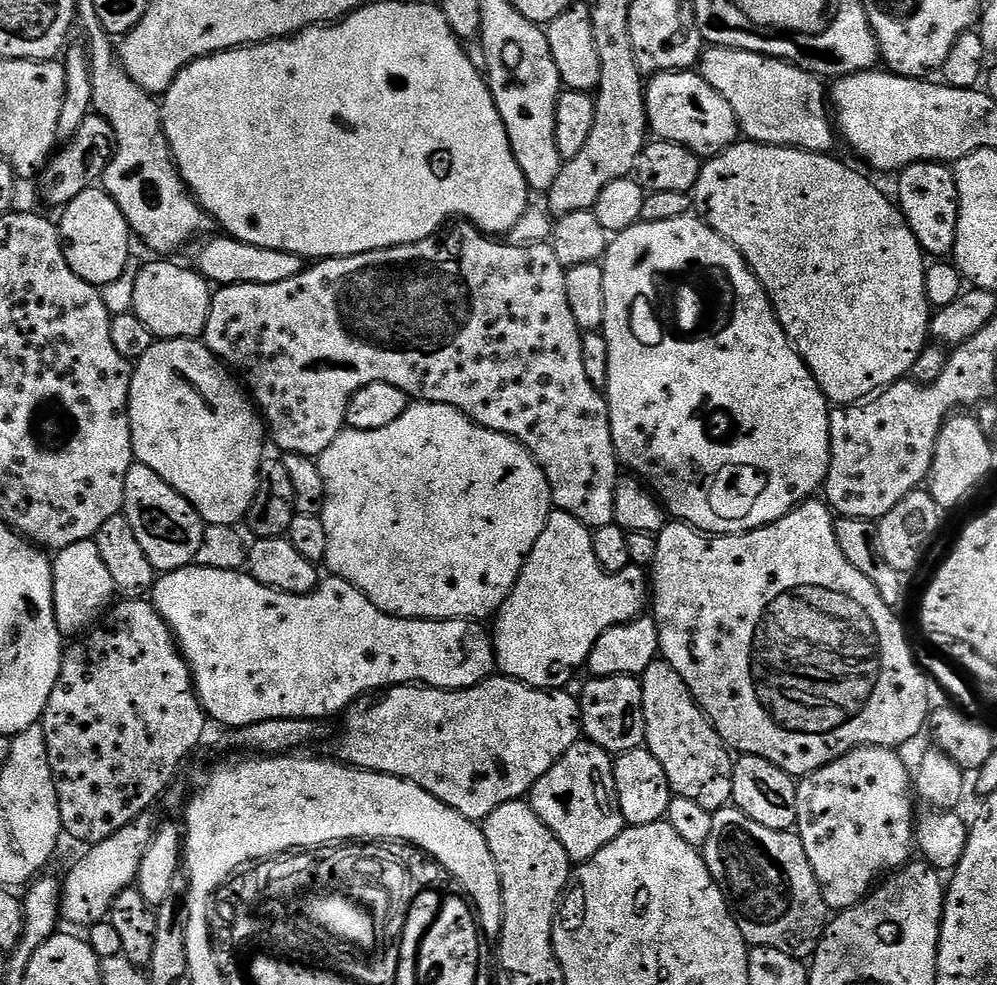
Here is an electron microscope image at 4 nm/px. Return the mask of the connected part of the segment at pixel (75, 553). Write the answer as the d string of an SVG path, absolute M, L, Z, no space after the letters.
M93 539L61 549L57 556L53 561L53 612L61 635L72 638L87 631L101 617L116 591Z

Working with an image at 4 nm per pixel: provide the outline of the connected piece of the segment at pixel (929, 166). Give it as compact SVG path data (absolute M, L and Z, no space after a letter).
M921 160L899 173L898 197L900 213L906 218L914 238L918 238L920 249L932 258L951 257L954 242L958 238L958 186L953 169L944 162Z

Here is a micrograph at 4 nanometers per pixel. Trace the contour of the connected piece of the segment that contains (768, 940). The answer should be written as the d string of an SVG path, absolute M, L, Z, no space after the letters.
M735 806L720 808L712 813L712 821L714 826L710 829L710 838L706 838L702 849L702 855L706 866L710 870L710 874L716 880L721 888L726 890L726 895L730 901L730 907L737 919L736 925L741 934L749 945L758 948L773 948L774 950L782 950L782 954L790 954L795 960L807 961L816 955L816 947L820 945L820 939L824 936L824 930L830 923L830 909L826 901L822 898L822 890L818 878L814 874L814 870L810 866L810 858L806 858L806 850L802 846L799 835L795 831L779 832L778 830L770 830L766 826L762 826L758 822L754 822L746 813L740 811Z

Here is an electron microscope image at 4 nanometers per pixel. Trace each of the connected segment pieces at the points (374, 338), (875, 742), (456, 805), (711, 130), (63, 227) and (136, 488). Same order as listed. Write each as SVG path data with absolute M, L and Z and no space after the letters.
M456 222L447 230L441 230L422 242L403 244L397 248L379 248L373 252L342 256L335 260L321 260L305 267L294 278L286 278L286 282L225 284L212 293L212 305L202 340L242 381L266 425L271 443L273 440L281 448L281 453L293 452L299 456L319 457L326 446L330 446L330 442L334 442L334 438L338 438L338 434L344 431L346 410L353 394L362 390L362 386L386 382L390 386L398 386L398 390L405 392L413 401L454 406L475 424L513 436L518 443L528 448L528 453L539 462L540 469L546 474L553 505L559 511L578 518L589 530L601 528L614 521L615 492L622 468L618 463L610 430L605 393L590 386L590 378L586 378L586 370L582 366L582 333L574 322L570 302L566 302L566 269L558 262L558 254L554 254L551 243L500 243L504 242L497 242L471 222Z
M823 499L805 500L773 524L734 536L717 536L699 531L691 524L668 522L656 536L656 541L658 554L654 554L650 569L650 615L658 626L660 656L674 666L678 674L682 674L682 682L686 682L690 694L694 694L697 706L708 715L709 722L733 753L766 758L766 762L774 762L774 766L786 770L793 778L799 778L809 776L814 770L856 748L882 746L903 749L903 744L910 743L923 728L925 731L930 720L929 677L925 669L923 672L916 665L904 624L896 617L897 613L882 602L882 594L878 594L874 582L870 582L858 566L850 566L846 554L842 554L842 546L838 546L836 537L834 513Z
M493 674L488 679L475 684L472 688L457 690L454 688L430 688L427 686L417 686L414 684L401 684L399 688L386 688L383 692L361 696L347 712L343 713L344 733L340 736L340 753L341 761L347 762L354 768L362 768L365 772L381 772L387 776L397 776L403 780L412 780L418 786L422 786L434 798L438 798L446 806L458 810L467 820L483 822L498 806L502 806L511 800L518 800L527 797L532 788L570 750L570 746L578 743L582 736L580 727L580 701L575 695L571 696L568 690L545 690L542 688L530 688L528 685L511 680L509 676L503 674Z
M696 70L658 72L646 84L649 129L659 139L686 146L696 156L711 158L737 143L741 135L730 102L714 90Z
M93 186L72 199L63 207L61 214L62 220L58 222L61 248L70 268L83 281L99 288L114 282L125 270L132 255L131 228L114 200L104 189Z
M139 462L130 466L126 474L122 515L130 522L134 538L138 538L138 546L146 550L146 558L150 558L150 566L154 566L157 573L186 568L195 561L204 537L204 520L196 513L196 507L182 498L182 494L178 494L178 490L171 488L162 477L154 474L150 466Z

